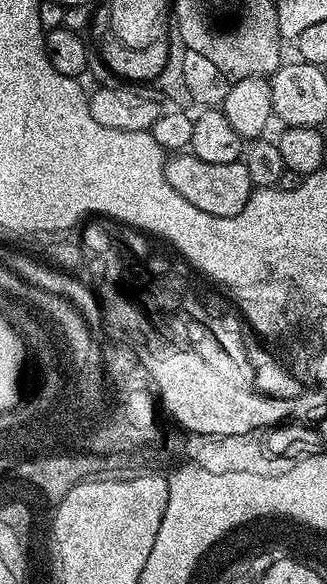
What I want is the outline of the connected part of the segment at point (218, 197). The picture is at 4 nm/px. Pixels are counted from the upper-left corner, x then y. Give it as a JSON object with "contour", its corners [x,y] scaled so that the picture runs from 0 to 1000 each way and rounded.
{"contour":[[[566,257],[517,265],[502,276],[502,303],[581,346],[581,353],[606,353],[630,366],[654,366],[667,373],[716,373],[716,366],[740,366],[752,346],[765,346],[774,332],[765,312],[765,291],[752,291],[743,272],[716,277],[618,277],[618,271]]]}

